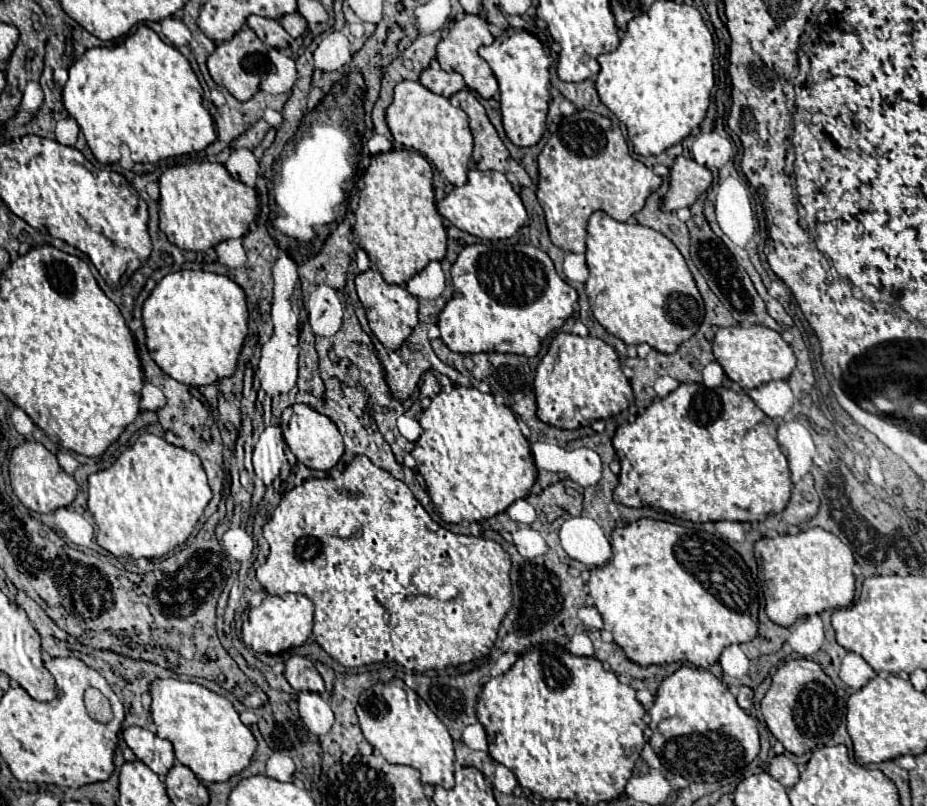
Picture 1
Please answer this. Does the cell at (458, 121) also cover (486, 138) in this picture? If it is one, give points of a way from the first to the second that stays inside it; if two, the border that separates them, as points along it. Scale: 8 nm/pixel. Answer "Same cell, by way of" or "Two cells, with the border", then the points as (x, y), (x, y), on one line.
Two cells, with the border (450, 99), (450, 102), (455, 107), (461, 108), (468, 115), (469, 127), (473, 136), (473, 152), (472, 157), (470, 158), (469, 169)

